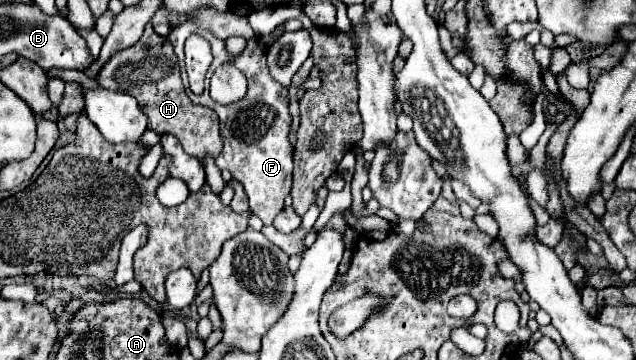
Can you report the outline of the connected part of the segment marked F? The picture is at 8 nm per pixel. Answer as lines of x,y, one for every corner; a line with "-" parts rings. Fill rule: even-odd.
194,21
192,23
184,23
182,27
170,31
168,39
174,45
174,51
176,51
178,61
180,61
180,73
186,95
194,104
212,107
218,113
218,117
220,117
220,133
222,133
224,149
222,149
220,157
216,159
216,167
218,169
228,169
232,173
232,177
238,183
242,183
242,187
244,187
244,191
248,195
248,201
250,201
250,211
254,215
258,215
264,225
272,225
274,217
284,207
286,195
290,193
290,185
292,185
292,147
290,147
290,141
288,141
288,131
290,131
288,89
278,85
278,81
274,81
270,77
266,55
264,55
266,47
260,45
258,39
250,39
248,41
248,47
246,47
244,55
234,59
234,65
248,77
248,93
244,95
244,99
240,99
240,101
236,101
232,105
220,105
220,103
214,103
210,99
209,87
212,71
218,65
228,61
228,53
226,53
224,41
214,37
214,33
210,33
208,29
200,29
198,25
194,25
-
196,31
204,39
210,41
212,55
214,55
214,63
210,65
210,71
206,74
206,87
202,95
194,95
189,89
189,80
184,62
184,43

